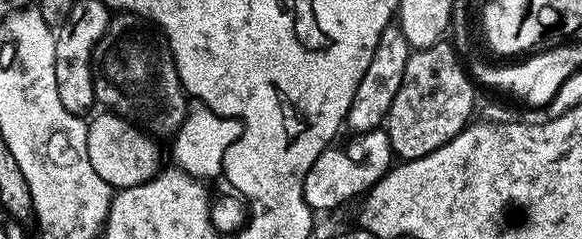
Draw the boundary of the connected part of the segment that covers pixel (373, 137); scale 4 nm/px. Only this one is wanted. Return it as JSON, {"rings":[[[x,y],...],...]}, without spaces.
{"rings":[[[385,129],[369,130],[366,134],[351,137],[346,150],[328,148],[316,160],[316,164],[308,172],[308,176],[300,184],[300,195],[314,212],[334,210],[354,197],[365,195],[391,169],[392,151]]]}

